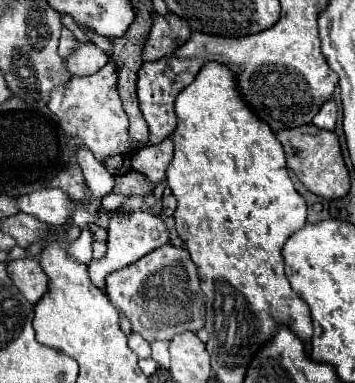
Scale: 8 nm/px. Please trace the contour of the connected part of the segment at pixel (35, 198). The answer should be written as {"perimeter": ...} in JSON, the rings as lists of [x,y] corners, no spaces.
{"perimeter":[[[40,189],[28,195],[18,195],[16,205],[20,211],[34,215],[42,223],[62,225],[74,213],[72,199],[62,189]]]}

